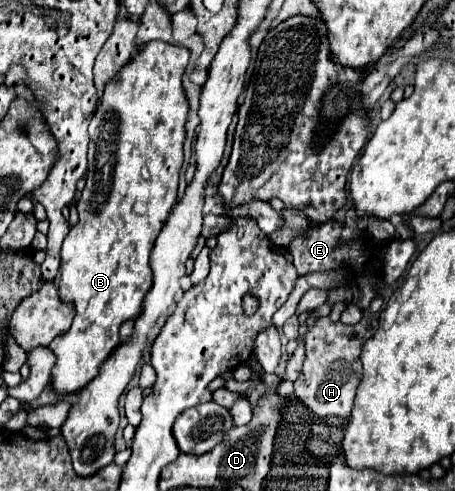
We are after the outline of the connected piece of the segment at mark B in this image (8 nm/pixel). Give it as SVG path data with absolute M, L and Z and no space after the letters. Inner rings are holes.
M149 42L137 52L119 82L111 82L103 92L103 98L89 124L89 170L87 186L77 202L79 222L69 230L61 248L61 278L59 294L63 302L75 304L75 318L67 332L59 334L51 342L51 350L57 356L53 366L53 388L57 392L77 392L91 382L105 358L117 348L119 326L125 320L137 318L141 302L151 288L153 276L149 268L149 252L167 222L171 206L177 202L177 180L183 164L185 124L189 116L189 102L183 88L183 72L187 68L191 50L173 46L169 42Z

